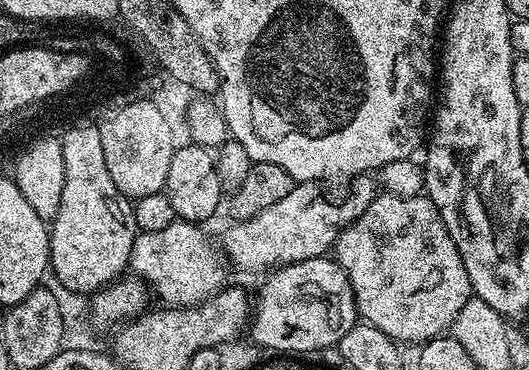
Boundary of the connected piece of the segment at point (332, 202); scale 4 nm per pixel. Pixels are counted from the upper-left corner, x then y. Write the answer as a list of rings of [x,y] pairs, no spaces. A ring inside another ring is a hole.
[[[367,172],[359,174],[357,178],[349,179],[348,186],[350,186],[350,190],[338,195],[325,194],[322,191],[323,187],[316,182],[297,183],[292,188],[292,192],[288,192],[288,196],[284,196],[284,200],[272,204],[272,208],[264,208],[264,212],[260,212],[256,216],[233,223],[234,227],[226,234],[225,257],[232,262],[234,258],[235,264],[242,270],[266,270],[265,272],[273,272],[283,266],[291,266],[306,259],[323,257],[337,242],[338,235],[346,227],[352,225],[376,197],[376,178],[373,173]]]

